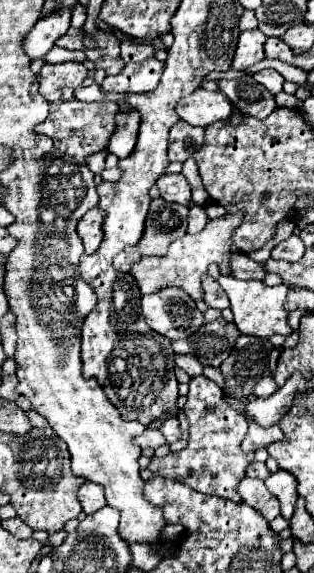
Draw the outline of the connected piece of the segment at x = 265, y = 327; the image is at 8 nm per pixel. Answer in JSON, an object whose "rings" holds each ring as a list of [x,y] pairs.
{"rings":[[[217,265],[209,267],[209,275],[221,285],[221,289],[227,293],[229,301],[231,301],[231,311],[237,323],[237,329],[243,335],[255,335],[255,337],[271,337],[275,333],[279,335],[291,335],[293,329],[287,323],[287,311],[285,311],[285,301],[287,301],[287,293],[289,287],[287,285],[275,285],[269,287],[263,281],[239,281],[231,275],[221,275]]]}

